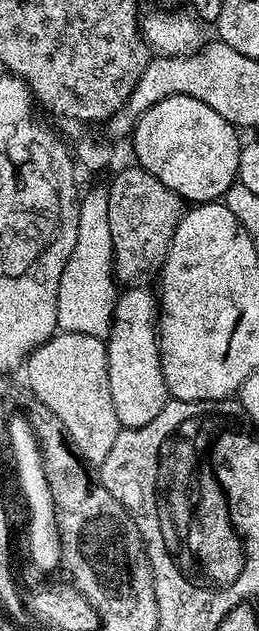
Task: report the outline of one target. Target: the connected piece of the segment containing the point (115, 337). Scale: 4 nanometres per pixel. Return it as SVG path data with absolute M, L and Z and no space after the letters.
M128 286L116 297L112 329L107 338L108 345L108 381L110 382L110 398L114 401L114 414L118 414L121 428L137 428L146 426L146 422L154 422L158 410L162 410L170 397L168 387L160 365L160 341L158 339L158 296L148 286Z

